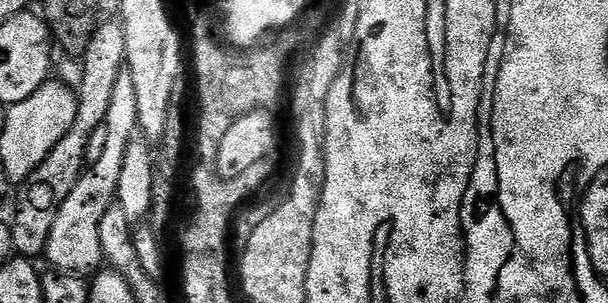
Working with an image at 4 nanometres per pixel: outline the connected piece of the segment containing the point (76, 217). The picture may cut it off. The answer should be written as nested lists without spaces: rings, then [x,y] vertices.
[[[122,70],[116,79],[115,90],[112,91],[110,106],[107,109],[104,123],[107,143],[104,145],[103,154],[100,155],[99,162],[90,164],[84,169],[77,184],[59,206],[54,224],[50,228],[43,256],[57,267],[54,269],[58,273],[86,274],[85,272],[92,273],[102,267],[99,222],[103,222],[103,214],[117,199],[119,173],[123,170],[123,154],[127,152],[127,146],[135,139],[135,133],[138,131],[138,112],[135,82],[131,82],[131,74],[127,70]]]

